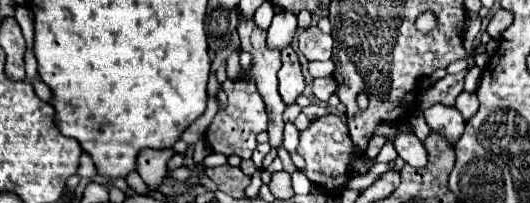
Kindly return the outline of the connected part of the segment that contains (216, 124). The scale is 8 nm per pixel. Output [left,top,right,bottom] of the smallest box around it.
[204,79,268,159]

